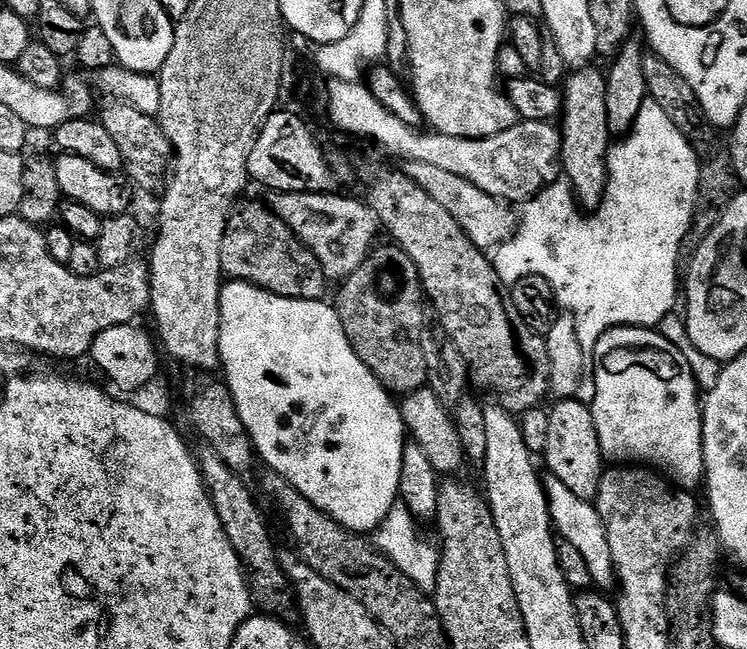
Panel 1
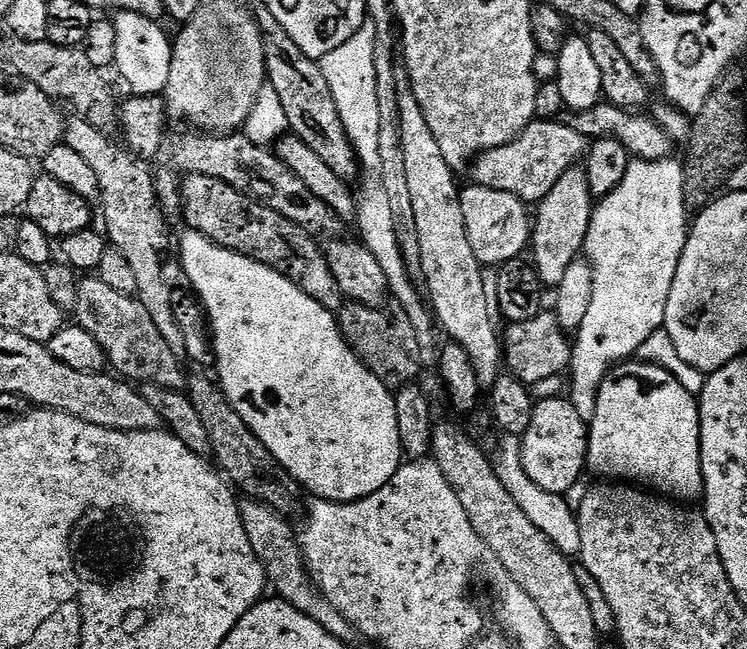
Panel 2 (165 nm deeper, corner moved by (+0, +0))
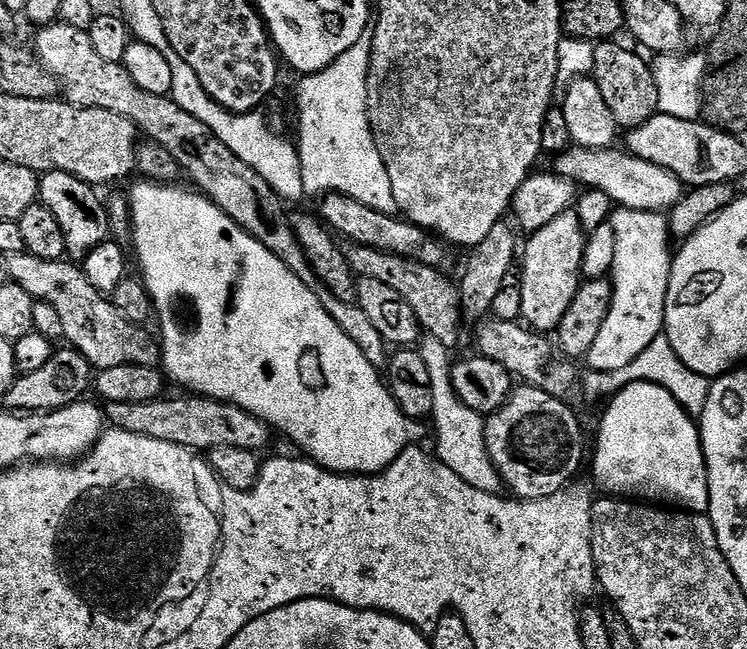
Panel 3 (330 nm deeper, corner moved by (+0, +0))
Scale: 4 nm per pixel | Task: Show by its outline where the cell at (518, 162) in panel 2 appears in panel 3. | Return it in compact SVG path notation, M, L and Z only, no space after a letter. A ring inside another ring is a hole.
M615 147L567 148L555 157L555 175L563 180L570 180L577 186L587 186L589 189L604 192L612 199L613 205L620 208L642 208L667 213L680 201L686 186L670 170L654 166L654 162L646 162L627 150L616 151Z

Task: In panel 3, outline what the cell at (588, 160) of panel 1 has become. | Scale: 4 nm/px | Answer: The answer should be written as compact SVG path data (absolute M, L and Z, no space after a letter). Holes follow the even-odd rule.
M575 210L558 214L554 222L527 237L528 245L522 248L524 269L518 272L522 286L522 320L527 327L548 334L559 328L564 315L574 302L582 283L582 258L586 233Z

